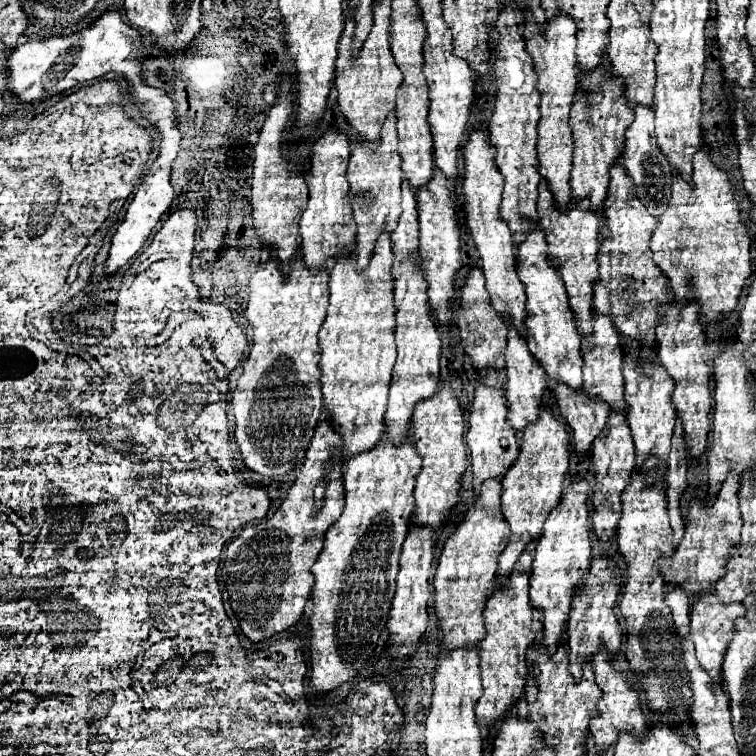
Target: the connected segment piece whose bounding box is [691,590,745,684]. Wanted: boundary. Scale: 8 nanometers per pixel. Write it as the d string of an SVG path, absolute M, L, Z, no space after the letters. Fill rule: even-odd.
M707 590L699 594L691 606L691 638L695 642L697 660L703 666L703 670L707 670L711 680L715 680L715 684L723 684L723 674L721 674L723 658L725 658L725 652L735 632L735 620L741 618L743 614L745 614L743 604L733 604L733 606L719 604L715 590Z

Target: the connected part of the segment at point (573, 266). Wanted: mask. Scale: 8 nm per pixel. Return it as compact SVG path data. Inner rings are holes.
M539 184L539 200L537 200L537 212L539 222L545 232L545 240L549 244L547 258L549 262L559 268L561 280L567 288L569 296L569 308L575 314L575 320L579 322L579 330L583 336L593 334L591 324L591 300L593 300L593 284L599 282L599 264L595 262L599 254L599 236L601 236L601 222L595 212L589 210L589 200L573 202L567 208L567 212L559 212L555 208L555 202L551 198L551 192L547 192L547 184Z

